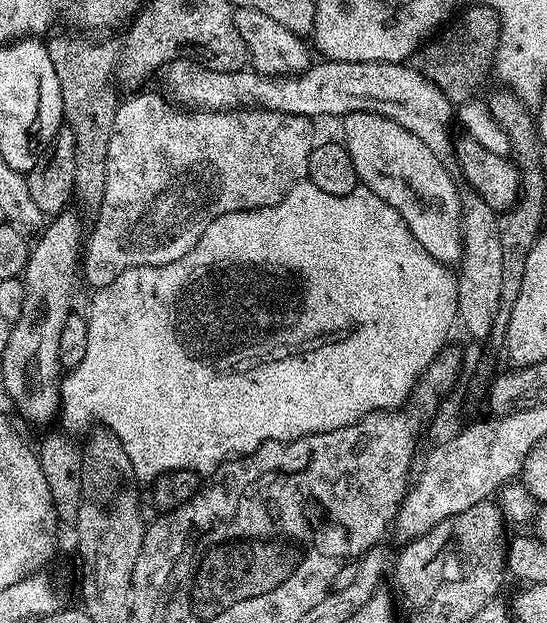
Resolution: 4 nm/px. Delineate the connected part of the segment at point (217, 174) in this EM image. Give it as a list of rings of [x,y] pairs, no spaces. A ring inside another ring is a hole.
[[[159,92],[156,93],[140,93],[137,97],[132,97],[129,101],[121,100],[119,105],[116,108],[116,114],[114,115],[114,127],[113,127],[113,135],[110,136],[110,145],[109,145],[109,155],[108,162],[105,165],[105,198],[102,199],[102,207],[100,211],[100,216],[97,218],[94,224],[94,230],[96,233],[88,233],[86,237],[86,248],[82,253],[82,277],[89,281],[92,284],[91,288],[93,290],[105,289],[107,285],[110,283],[114,283],[114,279],[118,279],[118,275],[122,275],[122,271],[126,271],[130,267],[142,267],[143,265],[169,265],[171,261],[177,261],[178,259],[182,259],[182,255],[184,253],[189,253],[191,249],[195,247],[195,245],[199,245],[200,237],[206,231],[206,227],[210,222],[214,219],[218,219],[222,215],[226,215],[227,213],[241,213],[243,209],[269,209],[270,206],[276,205],[280,202],[280,200],[286,196],[286,194],[294,188],[295,185],[299,185],[301,181],[305,180],[308,176],[308,160],[310,159],[310,155],[312,154],[312,147],[314,144],[314,138],[312,138],[312,125],[313,122],[309,120],[307,117],[295,117],[294,115],[290,115],[289,113],[272,113],[269,109],[257,109],[255,107],[249,107],[247,109],[237,109],[235,111],[225,111],[222,109],[213,109],[211,111],[185,111],[180,107],[173,107]],[[126,213],[130,213],[130,219],[134,217],[134,239],[130,239],[130,251],[128,251],[128,245],[126,245],[126,239],[124,239],[124,245],[120,247],[120,245],[116,245],[116,227],[120,227],[118,223],[116,223],[116,219],[122,219],[122,217],[128,217]],[[142,217],[148,217],[146,219],[146,225],[142,225],[142,229],[140,229],[140,219]]]

